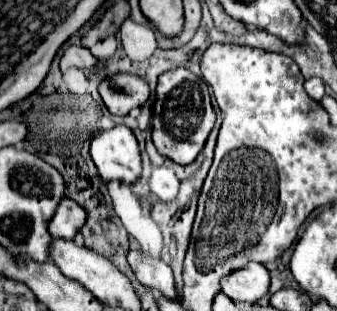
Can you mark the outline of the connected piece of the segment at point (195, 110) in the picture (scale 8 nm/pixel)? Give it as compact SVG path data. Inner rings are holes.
M182 67L160 75L156 87L156 101L152 107L152 141L160 155L168 157L178 165L190 165L202 151L214 127L214 121L216 113L210 105L208 85L202 77Z

